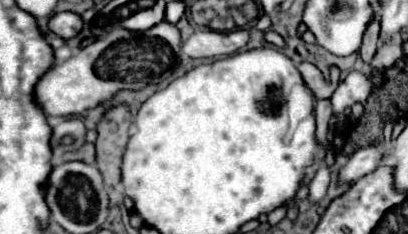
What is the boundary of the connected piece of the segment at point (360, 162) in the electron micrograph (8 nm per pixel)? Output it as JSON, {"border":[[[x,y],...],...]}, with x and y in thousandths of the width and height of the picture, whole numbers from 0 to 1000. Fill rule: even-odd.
{"border":[[[900,624],[900,632],[885,632],[875,641],[855,692],[831,726],[826,744],[826,786],[865,786],[875,778],[880,761],[909,744],[929,692],[934,692],[934,641],[924,624]]]}

